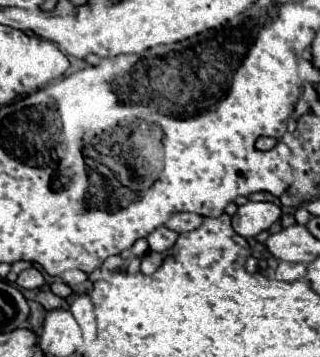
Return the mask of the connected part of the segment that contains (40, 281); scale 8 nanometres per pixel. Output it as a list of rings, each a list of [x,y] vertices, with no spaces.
[[[27,268],[17,276],[17,286],[22,289],[37,289],[45,284],[43,274],[37,268]]]

